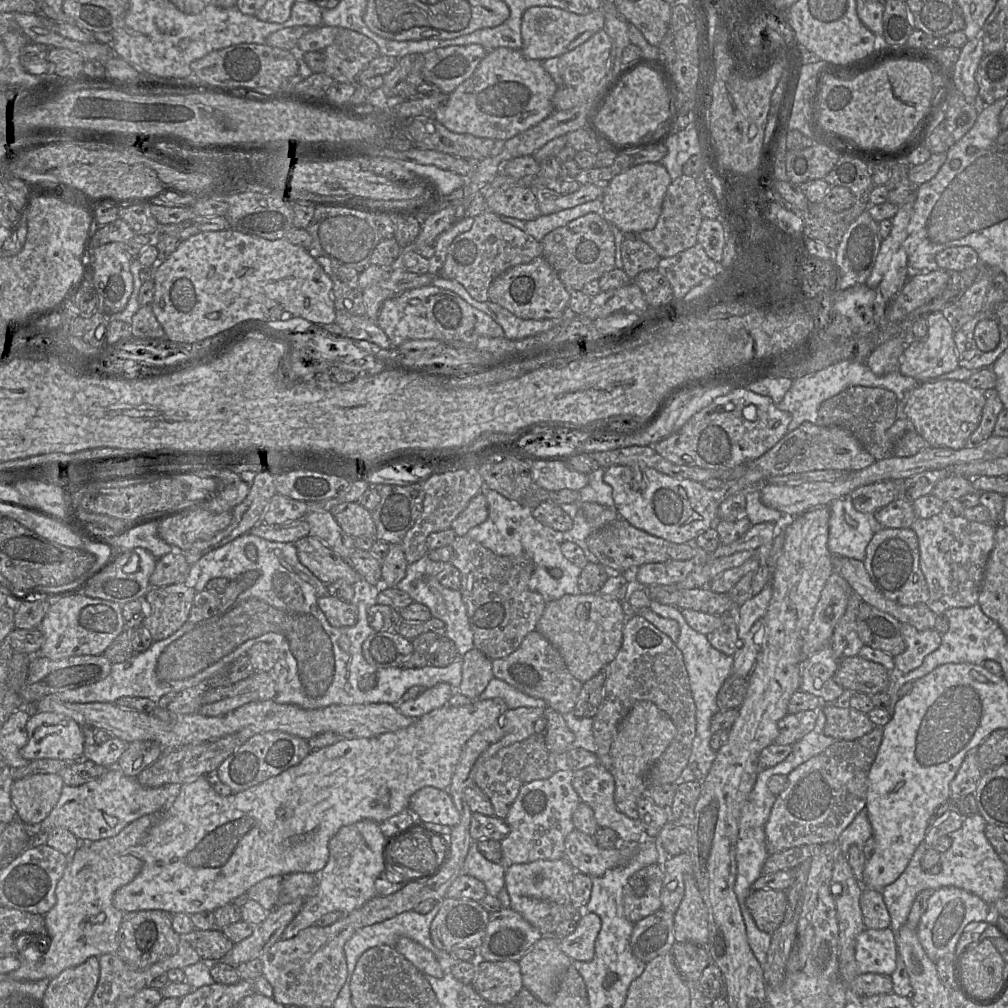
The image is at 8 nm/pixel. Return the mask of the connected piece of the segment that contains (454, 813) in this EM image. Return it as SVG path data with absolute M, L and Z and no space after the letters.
M424 787L410 798L409 809L425 823L455 827L460 821L459 812L448 791Z

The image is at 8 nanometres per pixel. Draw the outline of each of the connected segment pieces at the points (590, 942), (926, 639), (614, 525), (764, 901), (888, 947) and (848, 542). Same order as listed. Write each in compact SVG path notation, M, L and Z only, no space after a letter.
M583 913L577 928L559 940L561 950L571 959L590 961L595 954L595 940L601 928L601 919L595 913Z
M907 623L900 630L906 645L903 653L894 657L897 674L906 674L918 668L925 657L941 645L941 636L935 629L919 631Z
M619 517L608 525L596 529L587 538L590 552L596 557L596 562L613 573L623 573L631 567L640 567L648 563L665 562L669 560L669 541L650 535L634 527L625 519Z
M772 889L752 890L746 899L746 906L757 927L769 934L782 924L787 903L785 891Z
M866 928L856 939L855 959L860 973L888 975L897 966L895 932L890 928Z
M844 497L829 504L828 548L834 557L864 561L866 550L880 528L872 513L857 511L850 498Z

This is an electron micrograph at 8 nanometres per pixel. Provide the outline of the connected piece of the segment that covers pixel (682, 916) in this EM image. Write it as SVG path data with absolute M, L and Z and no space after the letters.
M693 871L684 876L684 897L674 914L674 939L707 946L708 910L702 899Z

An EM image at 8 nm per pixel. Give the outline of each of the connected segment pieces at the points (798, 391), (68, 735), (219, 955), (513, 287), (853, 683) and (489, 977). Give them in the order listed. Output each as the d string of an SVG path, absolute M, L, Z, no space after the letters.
M847 359L832 364L820 371L805 375L793 380L791 388L776 407L781 411L789 412L792 420L788 426L788 432L798 428L804 422L817 423L818 409L821 403L850 386L881 387L894 392L898 399L897 419L907 419L905 404L907 395L911 390L922 384L919 380L901 374L899 370L885 375L877 375L868 365L861 360Z
M31 711L26 724L27 744L20 755L30 761L60 759L77 762L83 759L85 736L72 718L53 712Z
M195 928L190 933L180 935L180 937L186 940L198 953L201 960L207 963L222 960L234 946L234 943L218 928L211 930L198 930Z
M542 255L497 276L489 285L488 298L522 319L561 319L567 312L570 293Z
M859 655L846 657L838 662L835 681L845 690L861 692L869 696L886 692L892 673L882 664Z
M477 961L472 986L482 998L491 1003L510 1002L523 987L519 962Z

